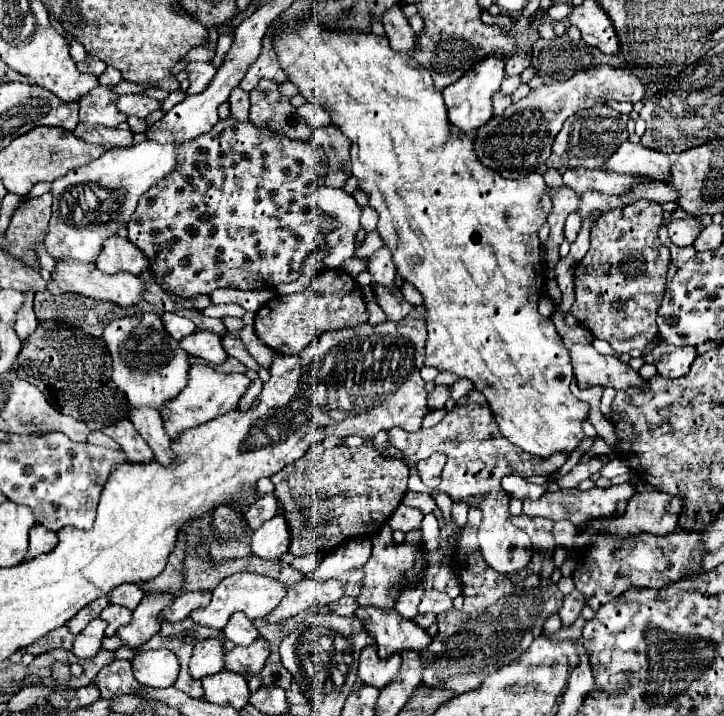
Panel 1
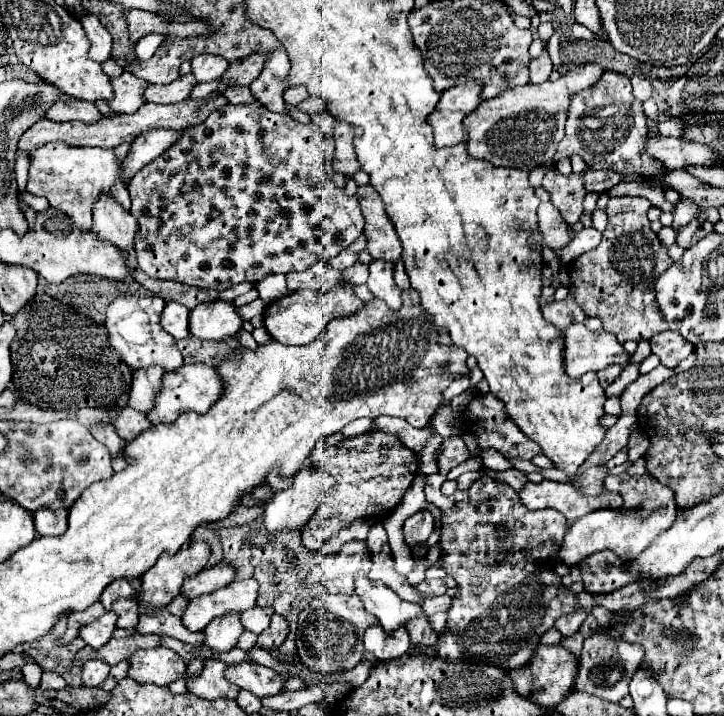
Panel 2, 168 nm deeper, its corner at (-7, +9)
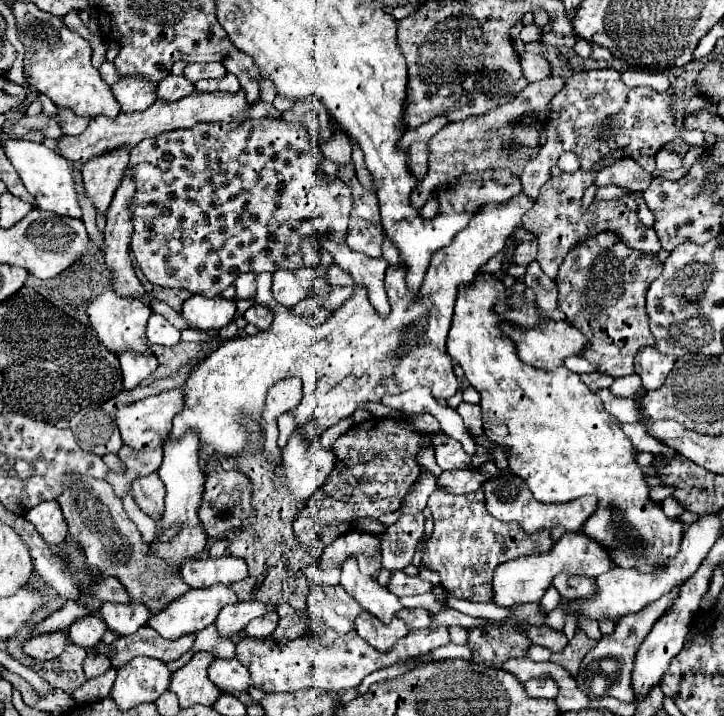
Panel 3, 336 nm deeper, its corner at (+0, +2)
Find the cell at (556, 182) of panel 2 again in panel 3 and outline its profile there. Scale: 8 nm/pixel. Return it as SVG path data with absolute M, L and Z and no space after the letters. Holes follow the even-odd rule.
M578 170L578 172L572 172L572 174L562 172L560 176L548 180L540 188L540 196L538 196L534 208L524 214L522 226L526 230L538 234L538 256L536 256L536 260L542 266L544 274L550 276L550 278L556 276L560 264L564 262L564 256L568 254L568 250L574 242L578 242L584 236L594 236L602 230L616 232L628 246L642 250L642 252L658 254L658 250L662 248L660 238L656 236L654 228L644 226L640 222L638 214L632 212L624 204L624 200L594 200L588 210L582 210L582 202L580 202L582 194L586 192L588 186L592 186L596 174L598 174L598 170L590 170L590 172Z

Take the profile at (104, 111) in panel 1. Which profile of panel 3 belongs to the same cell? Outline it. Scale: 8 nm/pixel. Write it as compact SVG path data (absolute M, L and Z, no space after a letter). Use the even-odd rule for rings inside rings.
M120 78L112 86L112 92L122 108L122 114L142 112L156 102L156 86L136 78Z

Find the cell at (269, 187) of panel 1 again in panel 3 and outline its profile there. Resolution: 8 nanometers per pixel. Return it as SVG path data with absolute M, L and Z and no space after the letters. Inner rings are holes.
M258 118L258 120L242 120L242 122L228 122L228 124L196 124L196 128L190 128L190 130L164 132L164 136L144 140L136 148L130 150L130 168L134 170L134 180L136 180L136 196L132 200L134 234L132 234L130 248L134 252L136 264L142 270L142 274L156 286L184 288L192 294L202 294L206 298L220 296L228 286L234 284L234 280L240 274L246 274L246 272L274 274L280 268L284 270L302 268L304 260L302 260L302 250L300 250L300 238L312 236L318 230L318 226L320 226L322 238L330 238L334 230L342 230L342 234L348 232L348 216L352 210L350 188L340 178L330 178L326 172L322 172L316 166L308 130L298 124L288 124L282 118L280 120Z

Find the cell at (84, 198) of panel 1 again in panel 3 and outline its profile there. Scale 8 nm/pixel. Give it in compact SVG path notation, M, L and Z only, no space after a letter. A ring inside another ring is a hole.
M2 136L2 144L6 150L6 156L14 164L26 190L34 196L36 208L50 210L50 212L56 212L60 216L82 218L82 210L78 204L78 192L76 192L76 178L74 178L76 166L70 160L66 160L64 156L46 148L44 144L30 142L30 140L6 140Z

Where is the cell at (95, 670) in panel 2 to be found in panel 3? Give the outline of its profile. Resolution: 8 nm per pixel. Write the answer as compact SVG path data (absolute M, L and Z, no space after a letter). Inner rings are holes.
M88 654L84 660L84 676L86 678L98 678L102 676L106 670L110 668L110 660L106 656L96 656L96 654Z

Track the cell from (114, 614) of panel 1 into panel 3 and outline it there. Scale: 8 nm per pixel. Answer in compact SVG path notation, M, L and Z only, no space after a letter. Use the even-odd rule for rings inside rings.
M106 602L100 608L100 616L106 620L108 628L114 630L118 636L128 636L146 624L146 620L150 618L150 612L144 604L138 604L138 602L130 602L126 606Z

